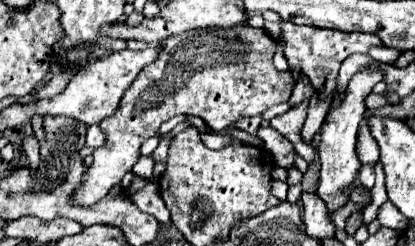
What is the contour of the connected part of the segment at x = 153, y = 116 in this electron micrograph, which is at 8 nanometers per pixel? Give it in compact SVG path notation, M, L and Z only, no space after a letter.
M246 22L234 28L188 30L166 38L160 56L142 68L122 96L118 112L100 122L108 138L106 144L94 152L94 164L86 170L86 182L78 188L74 202L90 206L104 198L138 162L140 144L148 136L156 136L160 124L174 116L198 116L214 132L222 132L242 116L256 116L274 104L286 102L296 80L292 72L278 72L274 68L274 52L276 42L262 28L254 28Z

